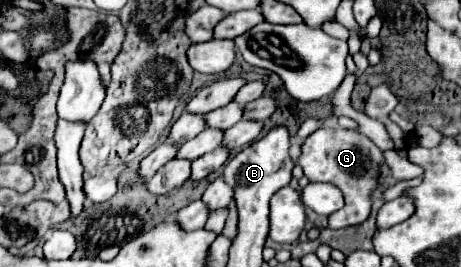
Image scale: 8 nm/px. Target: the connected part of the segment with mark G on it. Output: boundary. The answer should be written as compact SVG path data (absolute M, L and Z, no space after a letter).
M320 128L304 140L298 164L302 166L306 178L310 182L336 184L342 190L344 200L346 200L346 206L342 210L336 210L336 214L328 218L330 228L346 228L346 226L362 224L368 218L370 206L372 206L370 194L376 188L378 166L382 160L384 160L382 150L366 136L358 134L356 130Z

